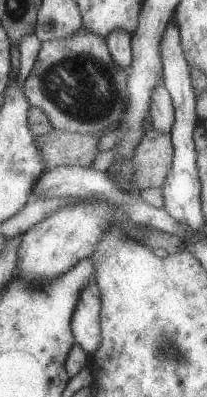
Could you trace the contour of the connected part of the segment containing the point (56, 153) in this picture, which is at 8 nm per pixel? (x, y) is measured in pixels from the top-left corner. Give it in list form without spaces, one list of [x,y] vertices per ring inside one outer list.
[[[54,129],[36,138],[37,148],[41,148],[41,156],[45,158],[45,168],[53,169],[59,166],[75,166],[89,168],[93,166],[93,162],[99,152],[103,148],[98,149],[99,138],[94,135],[81,135],[63,130]]]

